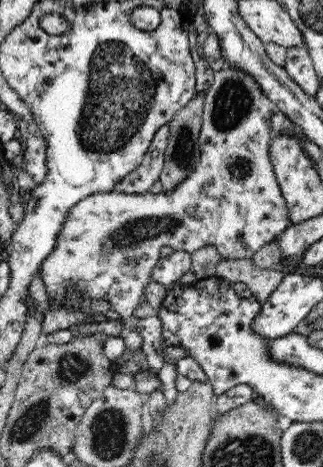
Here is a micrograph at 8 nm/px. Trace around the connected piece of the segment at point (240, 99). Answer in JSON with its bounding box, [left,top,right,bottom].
[40,66,290,376]

